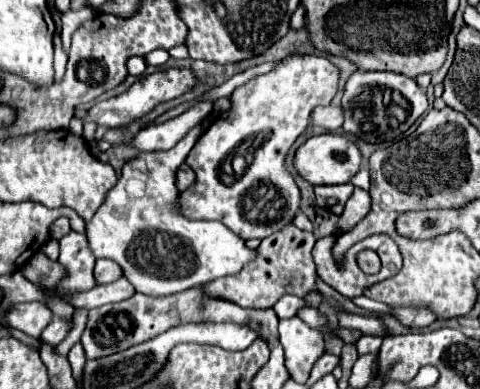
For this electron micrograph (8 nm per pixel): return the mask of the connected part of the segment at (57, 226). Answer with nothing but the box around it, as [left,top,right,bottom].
[50,218,71,240]

